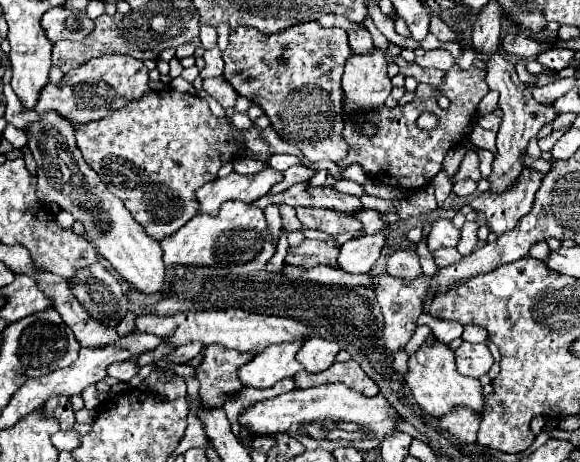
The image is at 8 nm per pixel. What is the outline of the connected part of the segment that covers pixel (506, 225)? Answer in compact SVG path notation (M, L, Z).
M525 169L525 179L509 191L509 195L479 195L469 205L473 209L479 209L487 215L487 227L489 231L503 235L511 231L523 215L531 211L535 193L541 185L541 173L535 169Z

